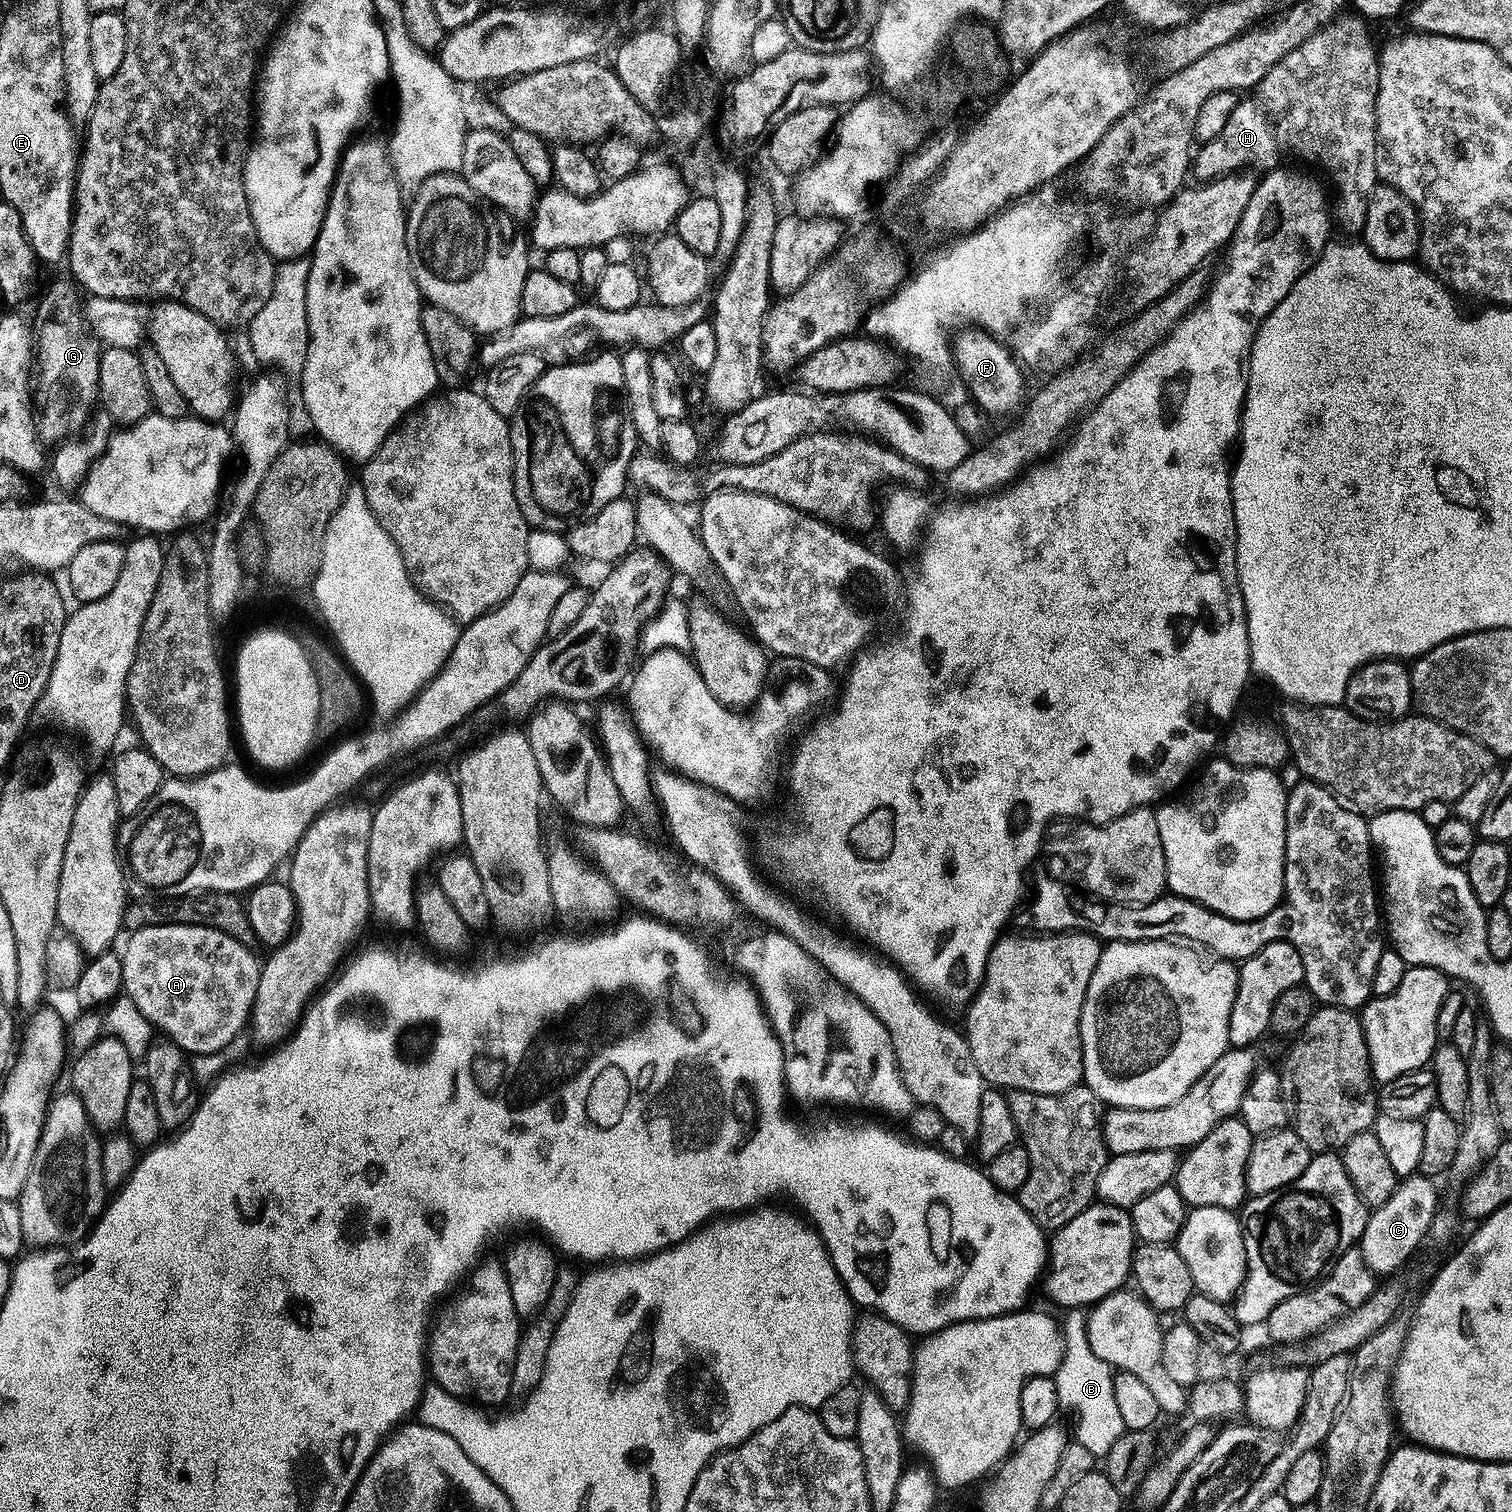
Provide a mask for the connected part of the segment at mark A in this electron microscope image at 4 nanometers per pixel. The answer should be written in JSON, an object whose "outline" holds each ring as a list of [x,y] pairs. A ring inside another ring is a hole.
{"outline":[[[160,925],[150,926],[143,929],[141,932],[131,933],[132,941],[128,944],[128,949],[123,949],[122,955],[124,958],[124,991],[123,995],[133,1000],[135,1006],[141,1014],[147,1018],[151,1027],[157,1033],[163,1034],[173,1044],[177,1044],[179,1048],[189,1057],[197,1058],[196,1056],[216,1056],[223,1048],[228,1048],[240,1036],[240,1031],[249,1027],[252,1018],[252,1007],[256,1001],[258,994],[258,982],[260,981],[261,961],[256,961],[256,956],[251,947],[247,944],[240,944],[232,937],[228,937],[224,933],[219,933],[218,930],[206,929],[202,926],[194,925]]]}

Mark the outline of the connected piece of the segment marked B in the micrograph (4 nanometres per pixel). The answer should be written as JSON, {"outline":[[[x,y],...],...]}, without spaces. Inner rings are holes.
{"outline":[[[1071,1309],[1065,1316],[1063,1334],[1065,1338],[1064,1366],[1054,1377],[1057,1405],[1064,1411],[1074,1410],[1078,1414],[1075,1441],[1094,1454],[1098,1460],[1110,1456],[1118,1439],[1127,1428],[1116,1401],[1116,1372],[1108,1363],[1093,1352],[1088,1334],[1089,1313],[1085,1309]]]}

